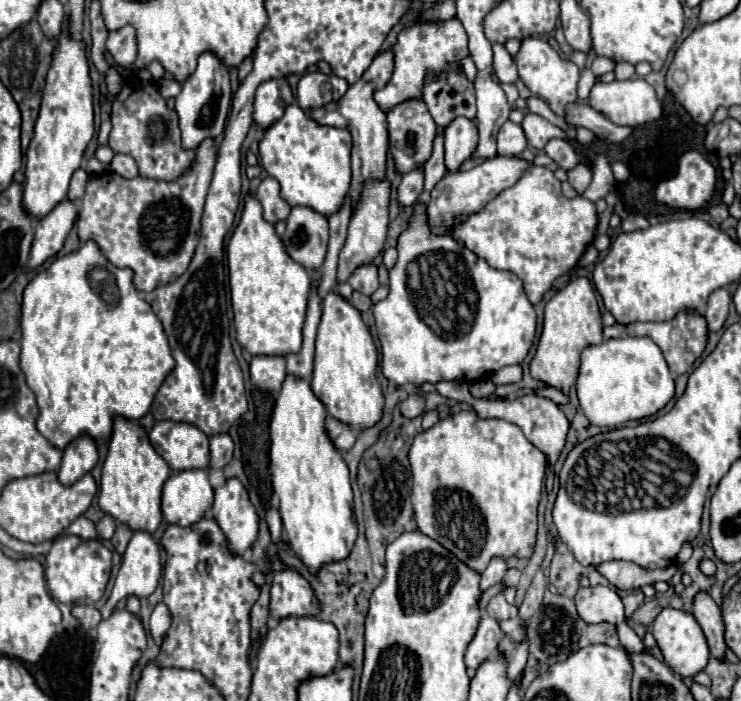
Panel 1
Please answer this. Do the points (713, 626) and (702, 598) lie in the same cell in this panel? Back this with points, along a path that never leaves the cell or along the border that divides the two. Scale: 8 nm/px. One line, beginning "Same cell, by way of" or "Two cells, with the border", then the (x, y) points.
Same cell, by way of (709, 613)

